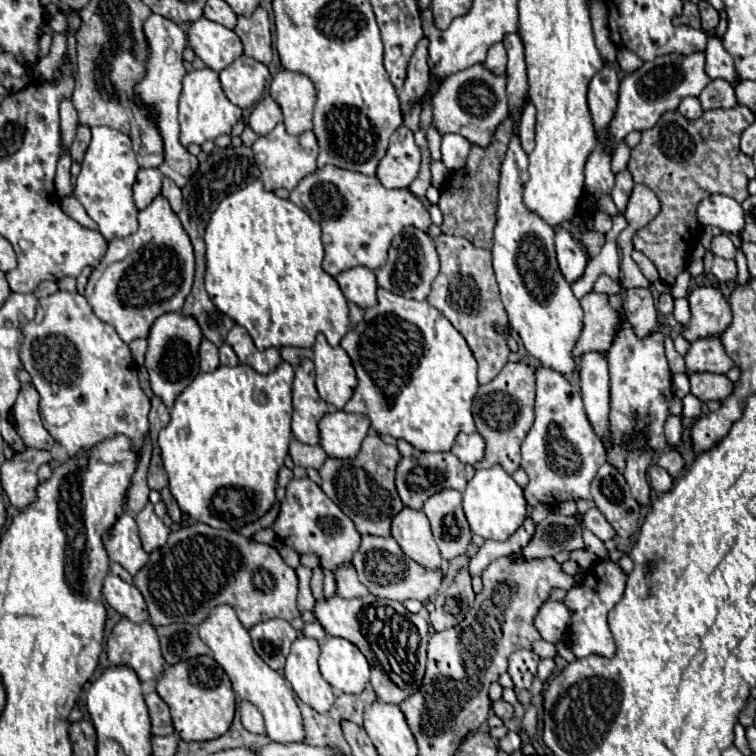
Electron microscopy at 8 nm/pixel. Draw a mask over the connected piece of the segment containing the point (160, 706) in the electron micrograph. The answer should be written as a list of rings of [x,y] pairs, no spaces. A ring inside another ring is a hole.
[[[156,692],[146,694],[146,706],[148,706],[148,710],[150,710],[152,734],[154,734],[154,736],[174,734],[174,726],[172,726],[172,718],[170,718],[168,704],[166,704]]]

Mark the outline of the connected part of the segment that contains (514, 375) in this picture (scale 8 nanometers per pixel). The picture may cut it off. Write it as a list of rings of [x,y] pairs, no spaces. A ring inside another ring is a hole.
[[[508,362],[494,380],[478,388],[472,414],[478,432],[486,440],[486,456],[480,462],[480,468],[500,464],[512,474],[520,466],[520,444],[534,422],[534,392],[534,370],[526,362]]]

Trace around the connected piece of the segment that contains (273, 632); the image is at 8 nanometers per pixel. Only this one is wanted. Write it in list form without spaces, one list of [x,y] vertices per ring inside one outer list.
[[[272,618],[250,628],[252,644],[256,654],[274,670],[284,666],[286,656],[290,654],[290,646],[296,640],[296,630],[290,622],[282,618]]]

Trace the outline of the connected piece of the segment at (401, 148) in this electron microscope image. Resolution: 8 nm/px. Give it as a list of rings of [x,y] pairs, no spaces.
[[[400,126],[392,138],[386,156],[378,164],[378,180],[384,188],[406,188],[420,168],[420,148],[414,142],[414,134]]]

